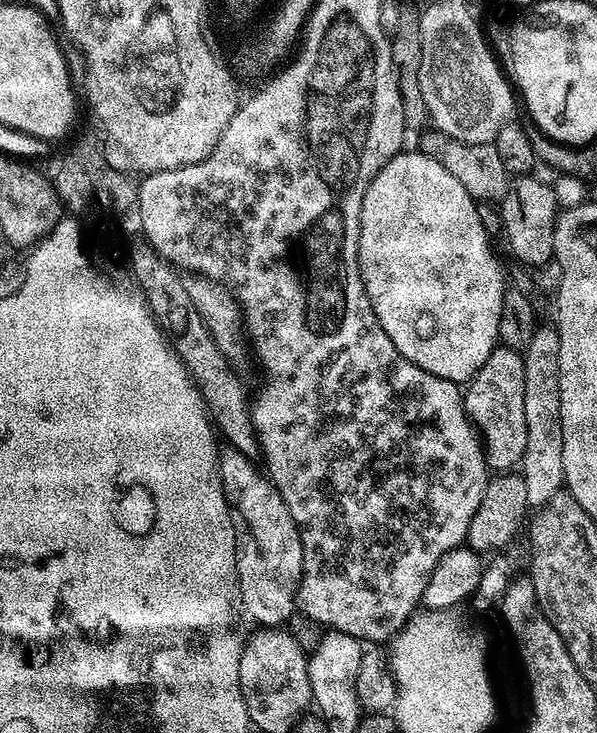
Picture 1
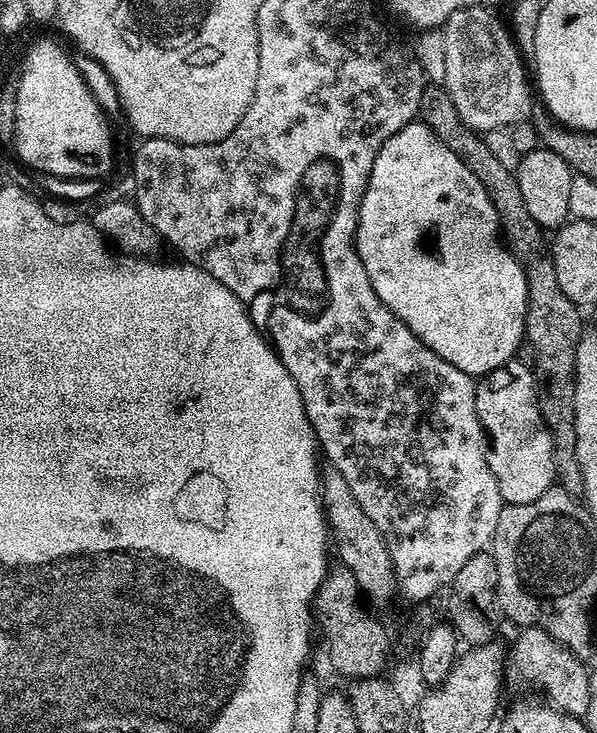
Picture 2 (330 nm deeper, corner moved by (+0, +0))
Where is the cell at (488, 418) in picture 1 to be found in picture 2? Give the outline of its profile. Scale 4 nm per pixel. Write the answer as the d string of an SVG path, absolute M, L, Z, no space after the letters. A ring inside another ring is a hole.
M513 358L507 364L487 372L476 385L476 413L484 428L484 435L487 437L486 443L490 449L488 465L498 482L500 497L504 499L505 504L535 505L542 498L542 494L546 494L546 490L553 487L556 471L554 470L554 442L540 413L533 369Z

